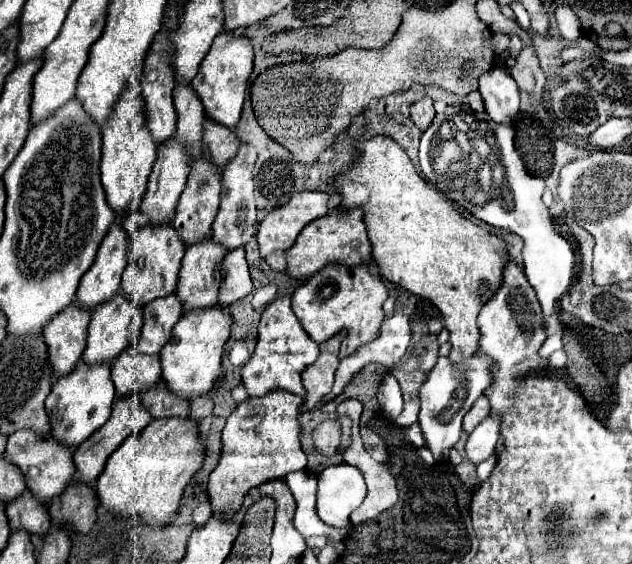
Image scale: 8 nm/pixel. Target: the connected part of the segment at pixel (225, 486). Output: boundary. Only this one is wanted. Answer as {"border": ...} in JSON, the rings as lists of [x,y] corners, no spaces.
{"border":[[[275,389],[259,399],[259,405],[265,407],[265,417],[257,421],[257,425],[245,425],[245,419],[249,415],[255,415],[249,411],[249,407],[237,407],[223,429],[223,449],[217,467],[209,475],[209,501],[213,507],[213,513],[217,515],[233,515],[249,489],[271,481],[281,479],[283,475],[291,471],[305,469],[307,457],[299,443],[299,413],[303,407],[303,399],[299,395]]]}

